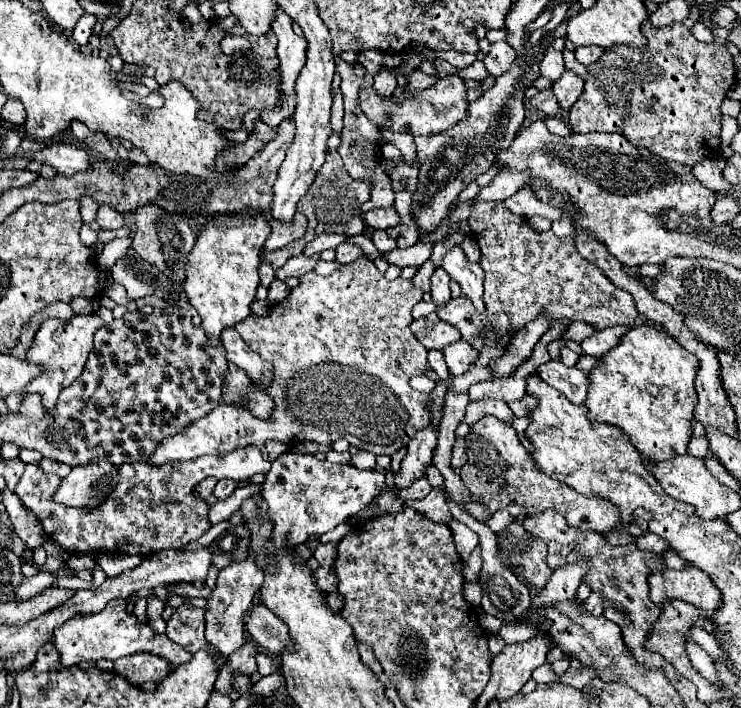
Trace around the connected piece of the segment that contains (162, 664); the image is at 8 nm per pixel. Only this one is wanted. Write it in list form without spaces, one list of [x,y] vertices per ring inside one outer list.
[[[129,655],[127,659],[115,661],[115,673],[127,677],[133,685],[141,685],[145,681],[161,681],[169,675],[171,665],[167,659],[159,659],[157,655]]]

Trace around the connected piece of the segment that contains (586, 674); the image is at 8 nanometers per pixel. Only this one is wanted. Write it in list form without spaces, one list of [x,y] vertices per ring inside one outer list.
[[[569,667],[559,681],[561,681],[561,683],[569,683],[569,685],[573,685],[573,687],[577,687],[577,689],[585,689],[595,677],[599,677],[599,675],[595,675],[595,673],[591,671],[591,667],[579,667],[579,669],[571,669],[571,667]]]

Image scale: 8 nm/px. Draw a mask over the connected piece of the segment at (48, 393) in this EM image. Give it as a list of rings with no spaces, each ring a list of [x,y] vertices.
[[[97,313],[91,315],[73,315],[71,321],[59,321],[59,319],[47,319],[41,323],[33,347],[27,353],[27,361],[43,365],[45,373],[43,377],[33,379],[27,385],[29,393],[39,393],[43,397],[43,405],[47,409],[51,409],[61,393],[61,389],[69,387],[83,371],[85,363],[87,363],[87,355],[91,353],[93,347],[93,335],[99,327],[103,327],[103,319]]]

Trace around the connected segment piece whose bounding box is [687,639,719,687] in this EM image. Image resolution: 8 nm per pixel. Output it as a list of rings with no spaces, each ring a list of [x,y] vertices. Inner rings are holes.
[[[687,639],[687,657],[689,657],[691,665],[703,675],[703,679],[707,679],[709,683],[715,683],[715,687],[719,687],[719,677],[717,677],[717,671],[715,671],[715,661],[707,655],[707,651],[703,651],[691,639]]]

